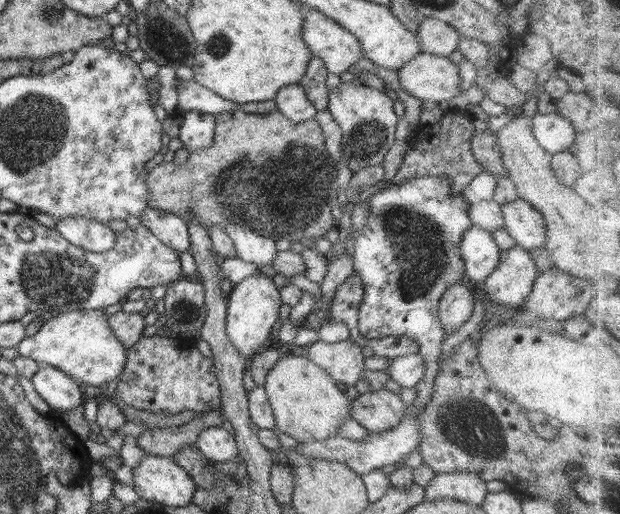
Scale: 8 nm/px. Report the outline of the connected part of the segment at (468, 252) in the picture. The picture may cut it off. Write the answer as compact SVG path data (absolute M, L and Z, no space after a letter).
M472 225L462 235L460 254L469 283L484 280L496 268L500 248L487 230Z

